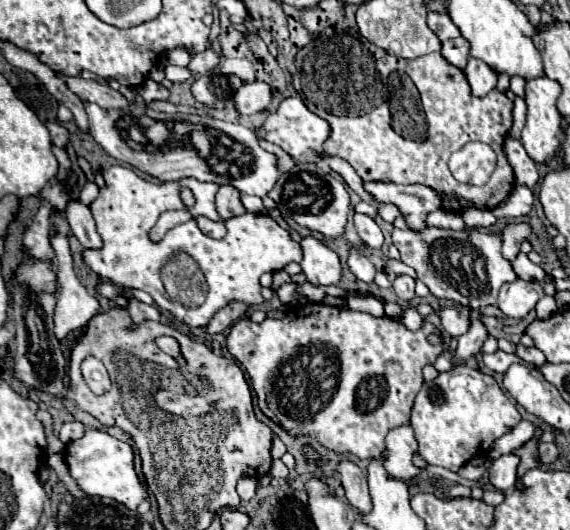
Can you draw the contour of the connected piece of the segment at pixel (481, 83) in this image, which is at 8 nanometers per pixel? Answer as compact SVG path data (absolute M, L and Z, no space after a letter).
M469 58L465 76L469 80L473 96L487 96L497 86L495 72L491 72L491 68L487 68L487 64L483 64L481 60L475 60L475 58Z

